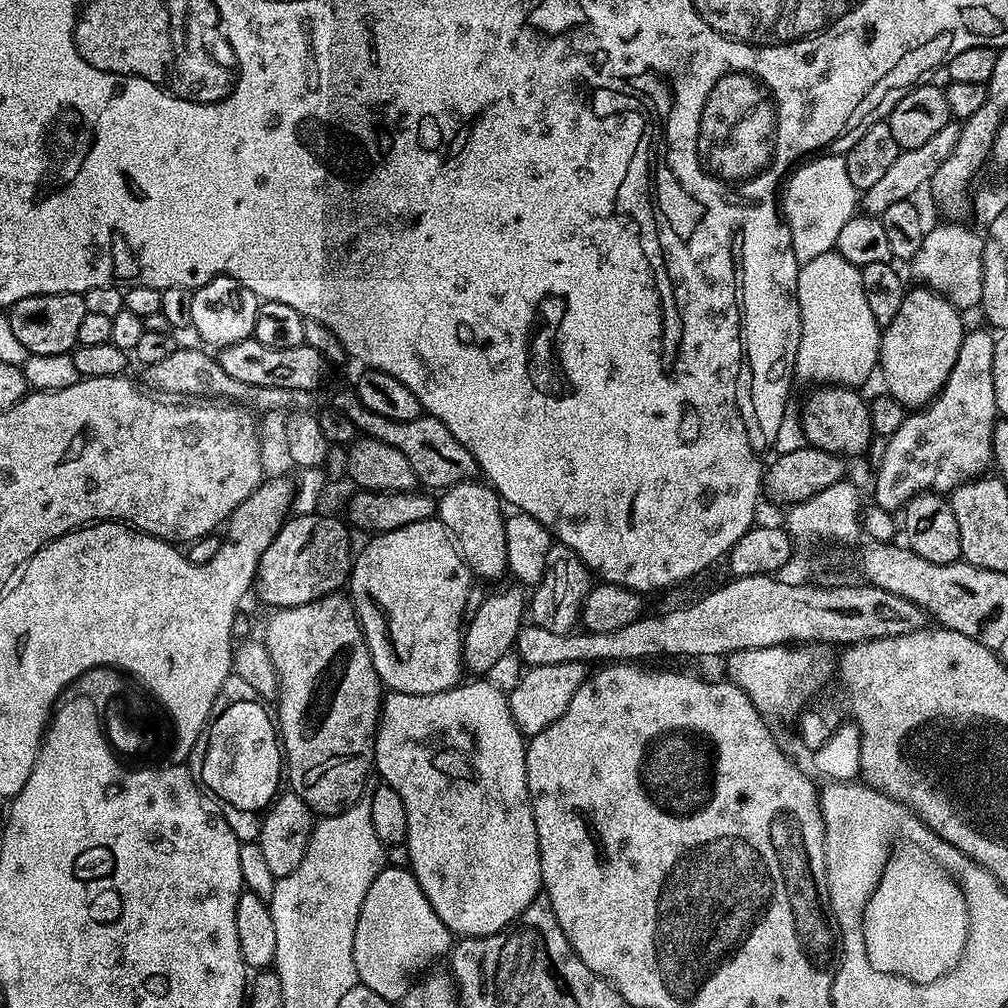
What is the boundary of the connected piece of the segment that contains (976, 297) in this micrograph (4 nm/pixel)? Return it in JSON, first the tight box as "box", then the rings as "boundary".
{"box":[910,222,984,309],"boundary":[[[944,222],[937,228],[929,227],[922,238],[922,246],[918,249],[918,254],[910,261],[913,281],[921,285],[934,289],[938,294],[942,294],[949,302],[958,309],[980,308],[982,298],[982,270],[984,269],[984,236],[976,233],[974,229],[967,228],[964,222]]]}

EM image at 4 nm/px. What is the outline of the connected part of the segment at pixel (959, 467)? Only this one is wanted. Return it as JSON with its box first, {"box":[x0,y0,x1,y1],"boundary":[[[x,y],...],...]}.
{"box":[874,327,998,514],"boundary":[[[987,327],[965,331],[962,346],[958,346],[958,362],[950,370],[950,378],[942,390],[923,408],[905,415],[902,426],[887,437],[884,453],[880,456],[880,469],[876,472],[874,502],[887,512],[896,514],[909,500],[921,492],[951,494],[960,484],[985,475],[992,464],[992,439],[998,419],[994,398],[994,346],[996,336]]]}

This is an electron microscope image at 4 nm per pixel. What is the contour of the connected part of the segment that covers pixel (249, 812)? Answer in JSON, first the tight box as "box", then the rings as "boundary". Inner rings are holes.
{"box":[190,674,282,833],"boundary":[[[235,674],[222,682],[222,690],[218,690],[218,698],[208,715],[208,725],[192,747],[190,764],[199,783],[220,803],[219,815],[234,833],[242,826],[242,808],[246,808],[244,818],[248,818],[263,813],[276,799],[282,788],[282,745],[278,724],[269,705],[260,697],[258,690],[250,686],[250,682]]]}

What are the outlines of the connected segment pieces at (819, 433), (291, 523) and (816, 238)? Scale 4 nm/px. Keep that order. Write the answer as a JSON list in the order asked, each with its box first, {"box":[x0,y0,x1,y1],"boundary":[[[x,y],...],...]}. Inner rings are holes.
[{"box":[798,384,874,458],"boundary":[[[843,384],[816,386],[811,391],[804,400],[804,409],[798,412],[805,441],[813,448],[833,452],[836,456],[853,458],[862,455],[868,443],[874,440],[869,401],[863,400],[855,387]]]},{"box":[254,511,354,610],"boundary":[[[323,511],[305,512],[293,515],[285,520],[283,526],[278,530],[274,542],[266,546],[266,554],[262,554],[260,565],[256,571],[254,581],[254,592],[260,595],[264,604],[270,604],[270,608],[279,610],[281,608],[293,608],[314,602],[323,596],[331,596],[339,593],[340,588],[349,583],[352,574],[352,561],[354,559],[354,548],[352,552],[352,540],[348,537],[350,528],[343,519],[336,516],[323,516]]]},{"box":[782,155,858,264],"boundary":[[[817,155],[801,163],[782,189],[782,215],[790,226],[794,258],[799,264],[835,249],[838,234],[858,212],[858,190],[850,182],[843,155]]]}]

